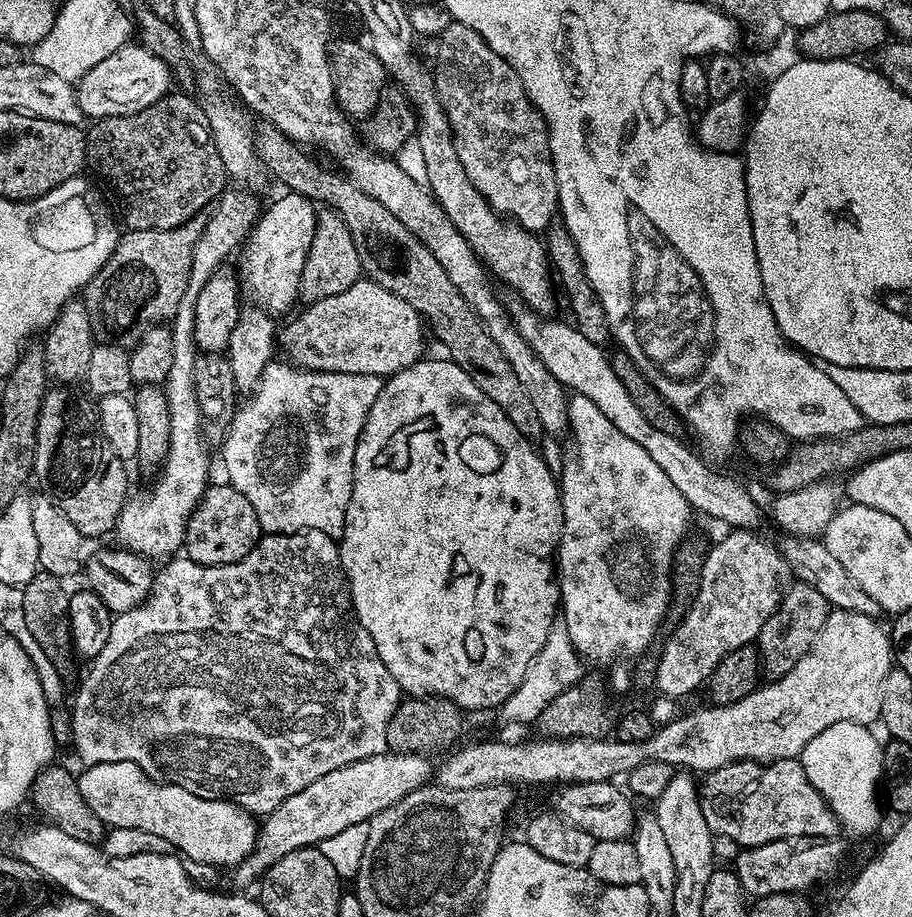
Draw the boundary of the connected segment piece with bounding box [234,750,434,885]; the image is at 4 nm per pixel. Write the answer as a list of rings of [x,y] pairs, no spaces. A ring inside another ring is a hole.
[[[389,750],[382,756],[362,758],[362,762],[350,762],[350,766],[330,770],[330,774],[322,774],[318,782],[310,782],[306,790],[290,794],[290,798],[259,821],[254,850],[242,863],[235,865],[237,882],[255,885],[268,868],[286,858],[286,854],[319,846],[324,839],[333,838],[355,823],[368,822],[379,811],[423,787],[434,772],[434,764],[428,760],[431,759],[427,755],[410,756]]]

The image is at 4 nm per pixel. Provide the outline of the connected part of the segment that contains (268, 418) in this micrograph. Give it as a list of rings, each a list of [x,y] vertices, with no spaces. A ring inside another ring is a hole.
[[[273,362],[262,370],[262,378],[249,395],[253,396],[235,409],[222,441],[222,449],[227,483],[246,494],[265,533],[318,530],[333,538],[343,534],[346,506],[350,502],[354,482],[354,450],[370,414],[370,406],[374,406],[374,398],[378,398],[383,385],[384,380],[379,376],[306,372],[287,362]]]

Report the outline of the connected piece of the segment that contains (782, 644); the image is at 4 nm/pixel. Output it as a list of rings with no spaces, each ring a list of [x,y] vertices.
[[[801,582],[793,583],[788,591],[785,592],[779,608],[774,610],[774,614],[762,626],[762,630],[760,631],[758,637],[758,655],[763,671],[765,673],[769,672],[769,677],[772,678],[779,678],[786,675],[805,654],[812,651],[814,638],[818,638],[818,630],[822,630],[829,611],[829,602],[818,590],[814,590],[812,586]]]

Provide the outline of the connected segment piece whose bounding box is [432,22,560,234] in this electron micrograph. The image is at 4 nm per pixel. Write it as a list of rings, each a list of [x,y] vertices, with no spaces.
[[[450,22],[438,37],[436,64],[432,73],[435,78],[435,89],[452,131],[454,150],[458,150],[458,162],[466,170],[466,178],[474,184],[478,194],[497,214],[520,224],[533,234],[540,234],[557,219],[558,182],[554,178],[554,166],[550,152],[548,124],[542,114],[530,102],[522,86],[522,78],[514,74],[510,65],[480,37],[470,26]]]

